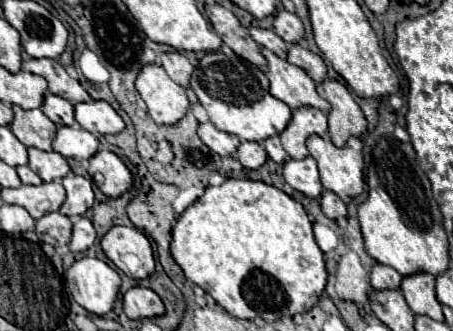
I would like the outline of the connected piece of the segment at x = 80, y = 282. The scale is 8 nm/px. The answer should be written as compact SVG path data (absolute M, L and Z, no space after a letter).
M83 257L65 275L65 287L73 299L93 315L107 315L119 295L119 273L97 257Z

